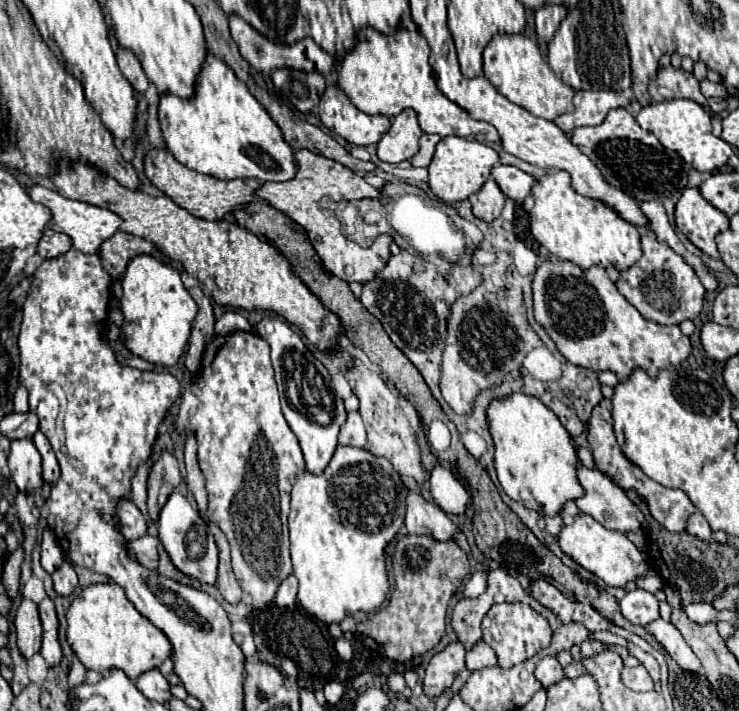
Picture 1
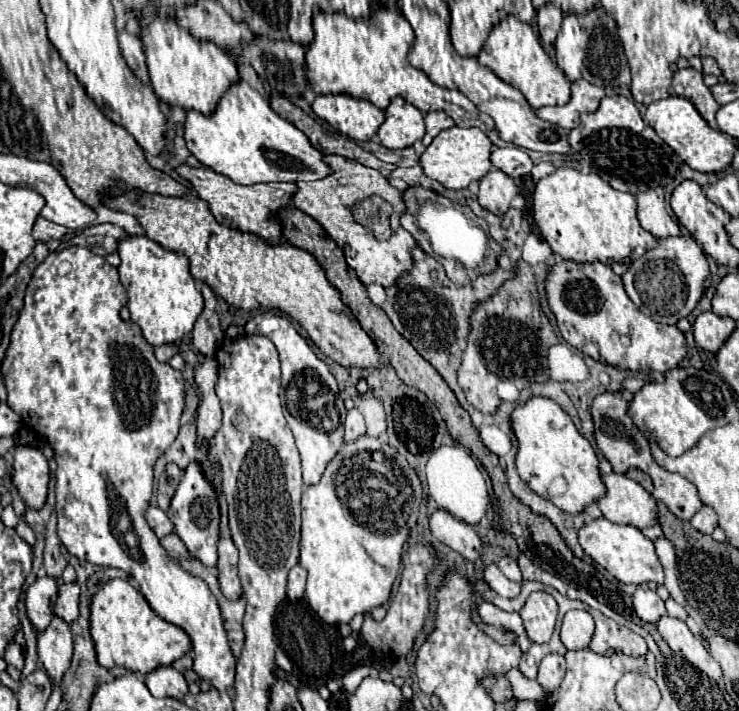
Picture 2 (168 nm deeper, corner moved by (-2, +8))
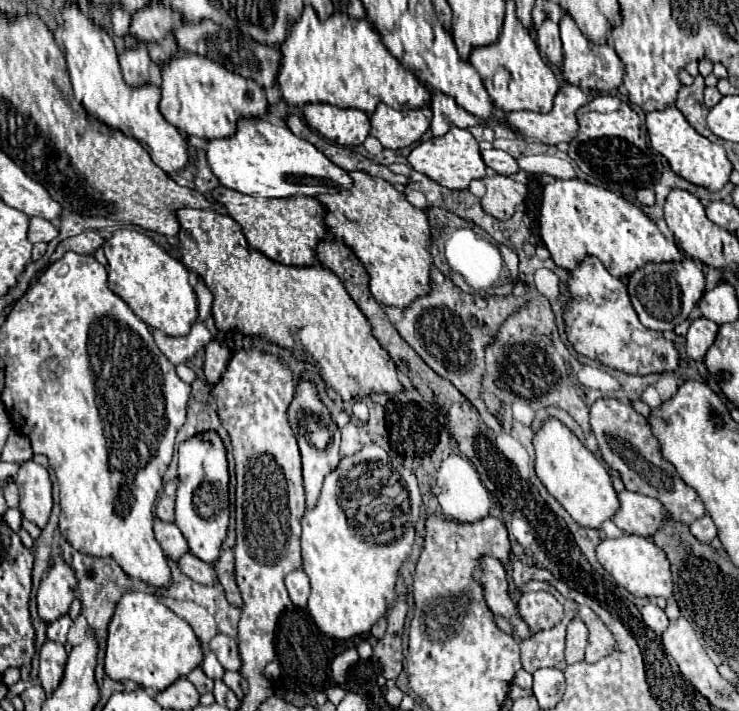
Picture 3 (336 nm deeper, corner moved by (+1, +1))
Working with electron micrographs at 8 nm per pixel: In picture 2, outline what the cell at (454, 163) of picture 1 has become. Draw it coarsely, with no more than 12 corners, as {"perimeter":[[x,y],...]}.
{"perimeter":[[453,126],[421,154],[429,178],[461,190],[489,172],[483,130]]}

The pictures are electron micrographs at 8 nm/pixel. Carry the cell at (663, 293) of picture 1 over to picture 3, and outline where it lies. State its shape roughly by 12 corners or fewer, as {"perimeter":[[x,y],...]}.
{"perimeter":[[688,255],[630,275],[644,327],[674,329],[704,295]]}

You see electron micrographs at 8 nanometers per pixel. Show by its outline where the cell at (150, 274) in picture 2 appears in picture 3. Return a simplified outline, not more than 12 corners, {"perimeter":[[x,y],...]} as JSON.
{"perimeter":[[134,229],[104,243],[108,287],[150,327],[188,335],[188,269]]}

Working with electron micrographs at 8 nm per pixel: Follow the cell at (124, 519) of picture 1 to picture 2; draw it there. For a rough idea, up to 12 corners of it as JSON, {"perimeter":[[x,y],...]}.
{"perimeter":[[149,506],[145,518],[159,538],[173,532],[161,508]]}

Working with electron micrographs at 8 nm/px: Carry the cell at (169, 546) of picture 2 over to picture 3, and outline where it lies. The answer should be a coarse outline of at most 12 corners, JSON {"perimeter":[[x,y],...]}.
{"perimeter":[[192,553],[182,555],[178,567],[186,577],[212,585],[214,567],[202,563]]}

